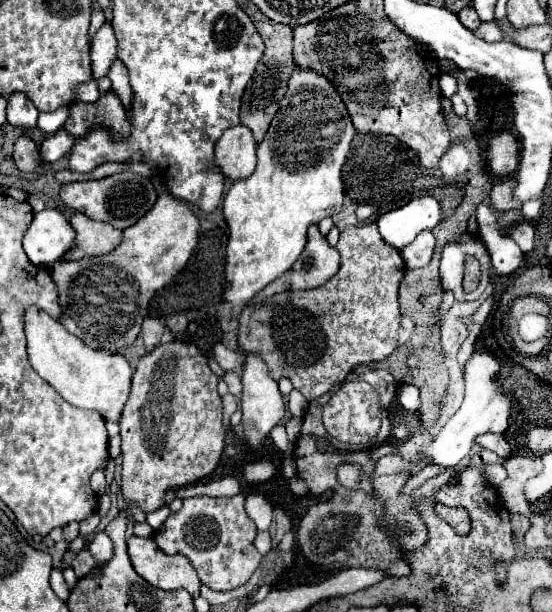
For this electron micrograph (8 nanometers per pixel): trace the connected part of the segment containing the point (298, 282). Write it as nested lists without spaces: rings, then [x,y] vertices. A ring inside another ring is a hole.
[[[318,225],[308,227],[308,243],[294,267],[270,283],[256,299],[296,289],[312,289],[326,283],[340,267],[340,255],[328,245],[328,239],[318,231]],[[288,281],[288,287],[286,287]]]

